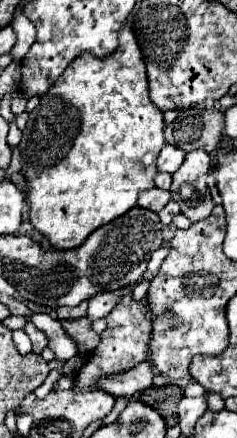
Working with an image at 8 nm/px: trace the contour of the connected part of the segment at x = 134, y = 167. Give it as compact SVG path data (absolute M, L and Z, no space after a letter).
M126 20L120 30L120 46L106 58L96 58L90 52L80 54L68 64L40 104L30 112L28 128L22 132L20 154L22 174L26 176L26 196L30 206L30 222L38 232L50 238L54 248L76 248L98 226L112 222L136 206L142 190L154 188L158 174L156 158L164 146L164 116L148 98L146 64L140 46L136 44L132 22Z

